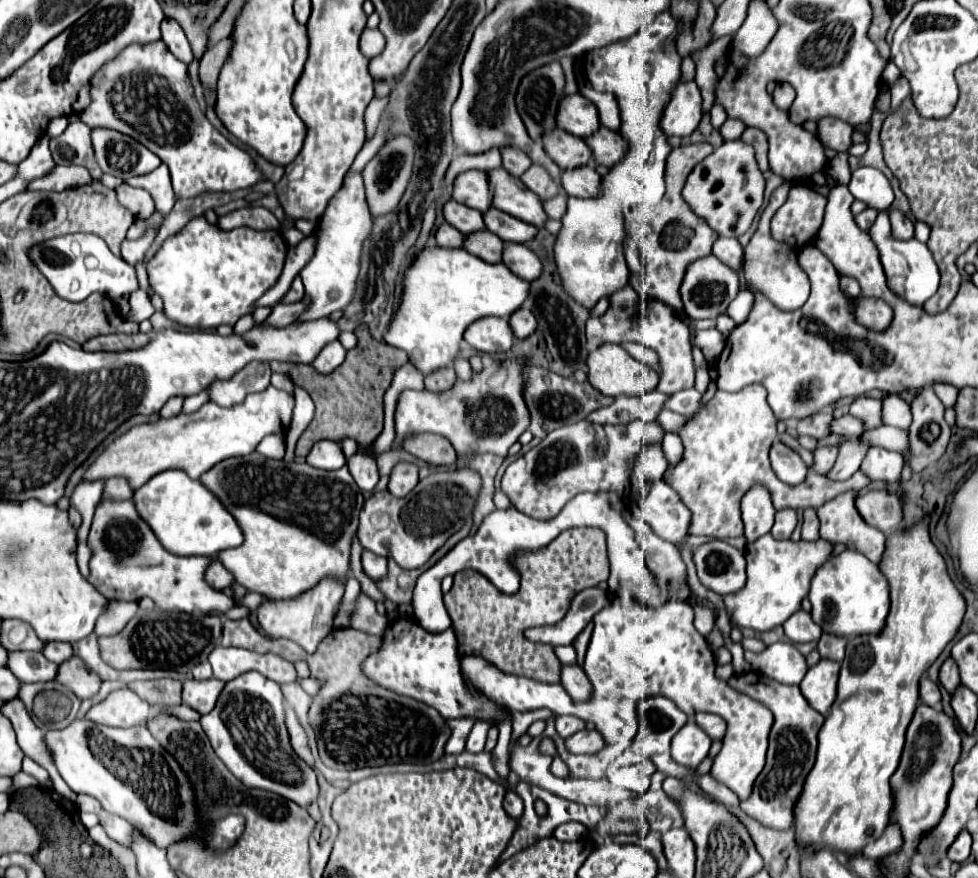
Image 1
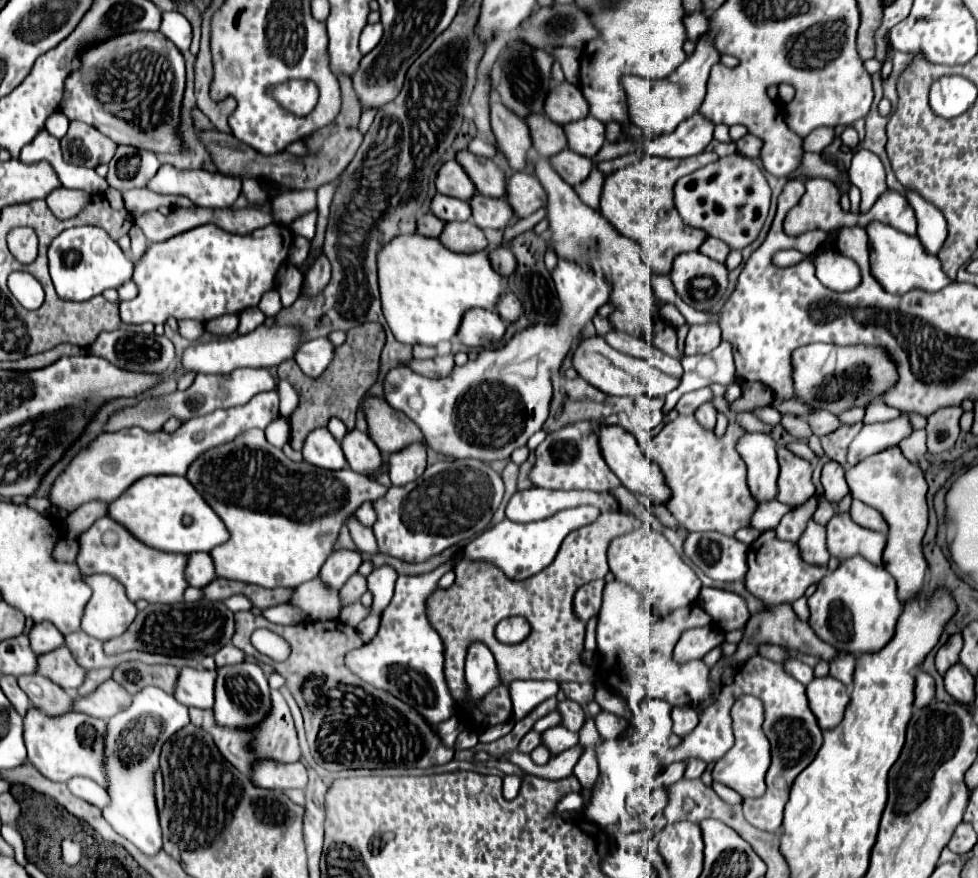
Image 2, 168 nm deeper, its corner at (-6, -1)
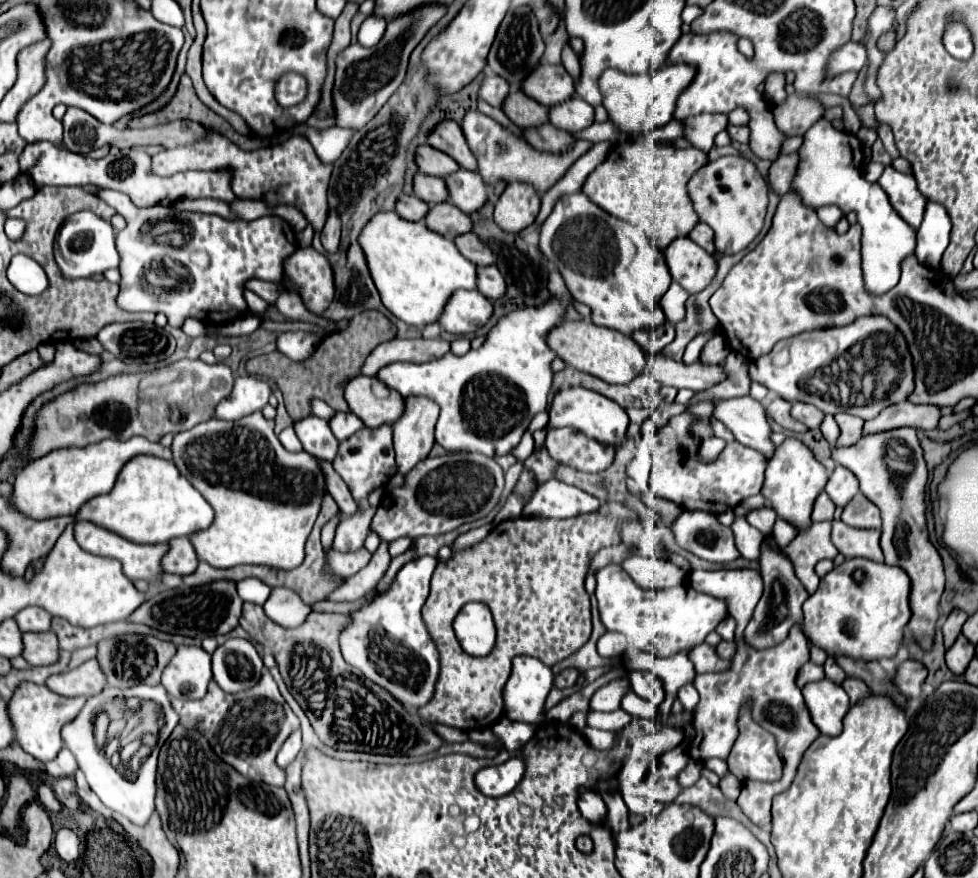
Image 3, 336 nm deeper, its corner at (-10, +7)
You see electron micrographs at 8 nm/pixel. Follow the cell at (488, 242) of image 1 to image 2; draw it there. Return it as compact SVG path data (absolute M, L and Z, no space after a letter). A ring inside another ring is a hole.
M473 221L445 223L445 231L441 231L439 241L457 253L473 253L473 251L483 251L487 247L483 231Z

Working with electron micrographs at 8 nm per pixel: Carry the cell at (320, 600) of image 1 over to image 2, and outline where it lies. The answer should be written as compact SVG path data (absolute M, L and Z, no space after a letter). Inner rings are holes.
M335 549L333 555L329 555L329 559L325 561L325 565L321 567L321 579L329 587L341 589L343 583L359 569L361 561L363 559L361 559L361 553L359 551Z

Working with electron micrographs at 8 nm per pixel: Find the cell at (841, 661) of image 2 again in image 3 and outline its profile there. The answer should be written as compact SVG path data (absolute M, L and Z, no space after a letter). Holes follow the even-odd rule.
M845 677L845 681L841 683L841 687L851 697L851 703L857 703L861 697L865 697L869 693L869 687L861 679L857 679L857 677Z

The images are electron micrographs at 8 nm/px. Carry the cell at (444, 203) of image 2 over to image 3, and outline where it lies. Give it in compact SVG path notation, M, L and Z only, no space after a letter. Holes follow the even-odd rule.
M417 173L415 179L413 179L413 187L415 187L415 195L419 199L423 199L429 207L445 203L449 199L447 183L441 177L431 177L431 175L425 175L425 173Z

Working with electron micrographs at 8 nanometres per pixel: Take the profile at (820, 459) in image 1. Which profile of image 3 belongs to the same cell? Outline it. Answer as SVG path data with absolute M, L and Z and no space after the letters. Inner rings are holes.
M835 465L833 473L829 475L825 491L829 493L835 505L845 507L859 493L859 483L857 483L857 477L853 477L849 469Z

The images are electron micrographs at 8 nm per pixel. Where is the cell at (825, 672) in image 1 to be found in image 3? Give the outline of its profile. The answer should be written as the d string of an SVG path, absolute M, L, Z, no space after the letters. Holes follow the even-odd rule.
M821 679L805 685L803 697L813 723L823 735L835 737L843 731L843 717L849 711L849 697L841 685Z

